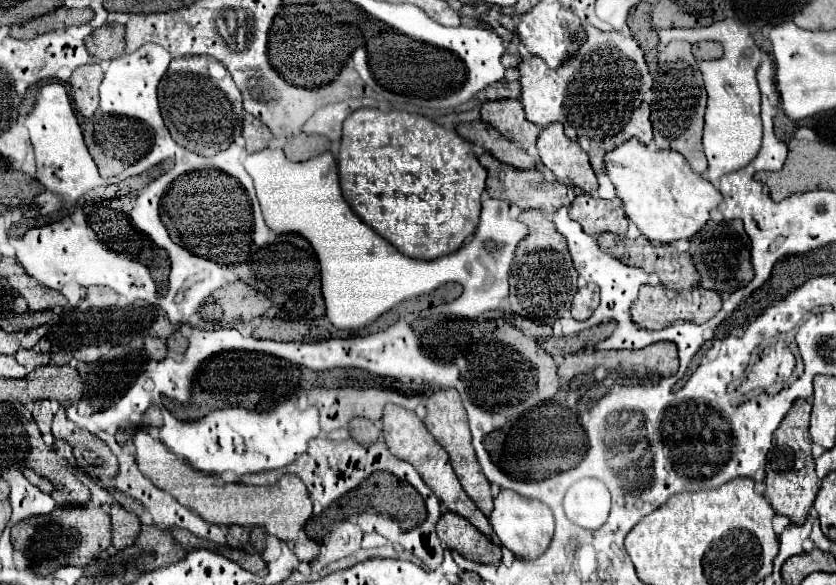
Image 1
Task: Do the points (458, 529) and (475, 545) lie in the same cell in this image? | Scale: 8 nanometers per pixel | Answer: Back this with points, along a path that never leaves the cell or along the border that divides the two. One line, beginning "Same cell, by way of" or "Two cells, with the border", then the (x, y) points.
Same cell, by way of (466, 533)

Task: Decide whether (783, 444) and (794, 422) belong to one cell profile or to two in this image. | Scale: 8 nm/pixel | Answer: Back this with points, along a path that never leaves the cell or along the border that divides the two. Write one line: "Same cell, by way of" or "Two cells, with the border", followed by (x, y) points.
Same cell, by way of (781, 434)

